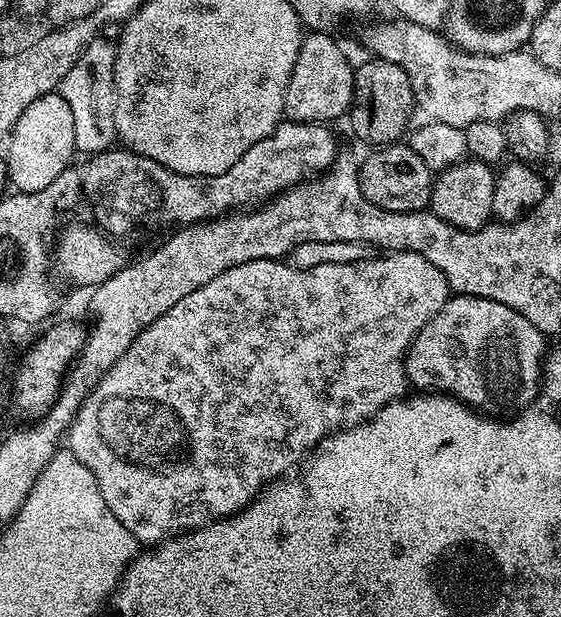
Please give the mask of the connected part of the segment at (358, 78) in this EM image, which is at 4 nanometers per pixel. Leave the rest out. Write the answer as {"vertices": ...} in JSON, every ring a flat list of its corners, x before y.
{"vertices":[[377,56,369,60,371,62,355,69,354,103,349,108,348,119,355,136,362,142,371,142,369,145,377,148,397,143,401,139,398,137,407,133,411,125,410,117,416,114,416,103,412,80,408,80,408,72,404,72,400,64,392,64]]}

